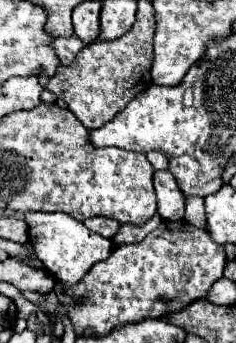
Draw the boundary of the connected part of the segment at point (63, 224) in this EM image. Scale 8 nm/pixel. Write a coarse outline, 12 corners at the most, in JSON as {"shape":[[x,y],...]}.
{"shape":[[27,212],[29,242],[73,286],[113,242],[71,214]]}

